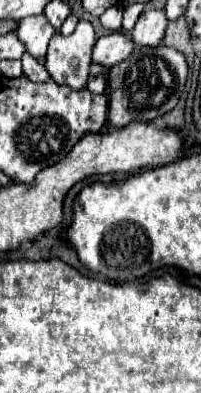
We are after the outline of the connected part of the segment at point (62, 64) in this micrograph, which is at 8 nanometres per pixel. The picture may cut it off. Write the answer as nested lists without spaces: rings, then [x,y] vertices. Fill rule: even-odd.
[[[80,20],[70,36],[56,32],[50,40],[44,64],[50,78],[56,84],[66,84],[70,88],[86,88],[94,44],[96,34],[92,24],[86,20]]]

